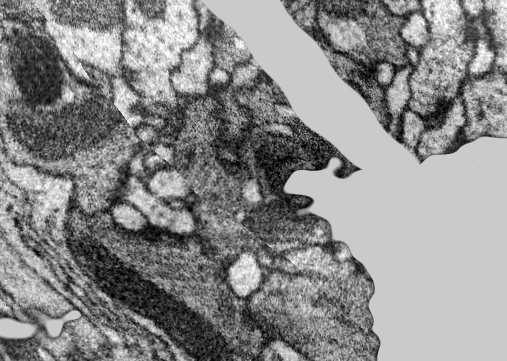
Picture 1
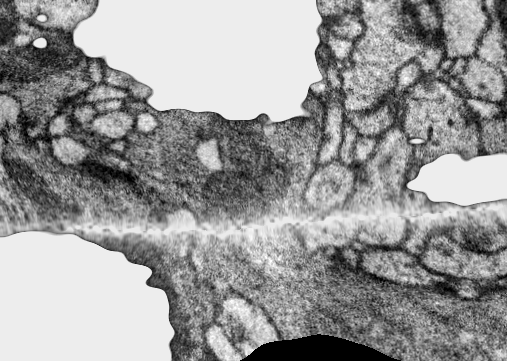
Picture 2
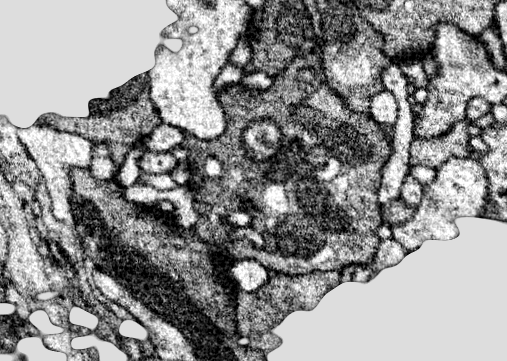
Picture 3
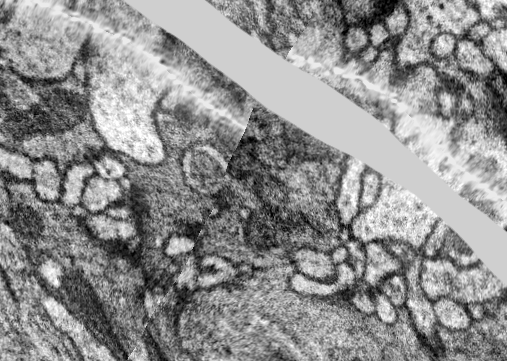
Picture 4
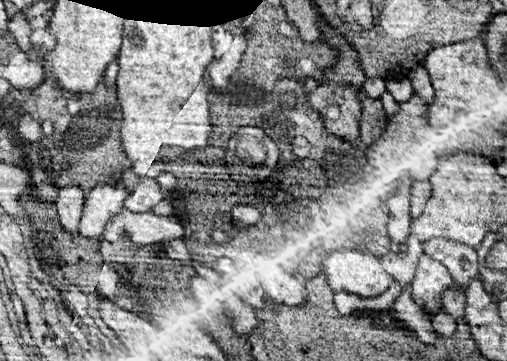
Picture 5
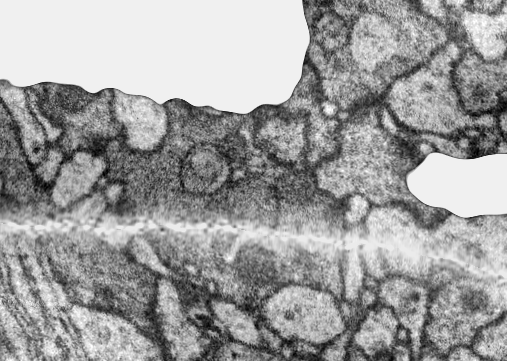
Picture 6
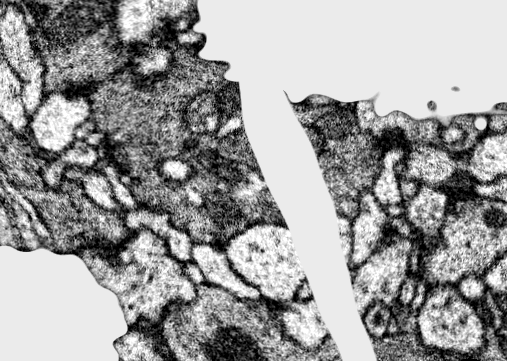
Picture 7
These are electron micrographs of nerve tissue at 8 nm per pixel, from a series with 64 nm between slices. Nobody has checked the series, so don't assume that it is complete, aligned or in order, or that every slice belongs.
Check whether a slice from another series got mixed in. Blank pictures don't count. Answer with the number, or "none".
none

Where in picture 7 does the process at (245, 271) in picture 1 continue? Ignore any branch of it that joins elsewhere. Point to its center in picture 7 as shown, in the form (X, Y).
(215, 266)

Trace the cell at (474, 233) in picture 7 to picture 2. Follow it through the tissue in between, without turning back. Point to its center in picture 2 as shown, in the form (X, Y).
(486, 235)

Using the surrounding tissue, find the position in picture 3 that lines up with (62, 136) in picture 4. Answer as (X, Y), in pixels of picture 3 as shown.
(119, 111)

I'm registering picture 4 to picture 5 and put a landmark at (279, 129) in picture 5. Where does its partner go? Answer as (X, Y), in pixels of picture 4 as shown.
(229, 142)

